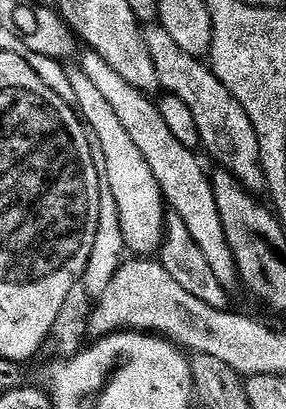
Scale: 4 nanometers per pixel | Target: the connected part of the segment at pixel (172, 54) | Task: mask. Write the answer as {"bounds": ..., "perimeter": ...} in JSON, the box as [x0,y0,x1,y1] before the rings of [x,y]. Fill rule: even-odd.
{"bounds":[150,36,267,195],"perimeter":[[[165,36],[162,41],[150,47],[152,67],[158,76],[159,86],[187,105],[198,128],[201,148],[207,149],[222,164],[219,166],[235,177],[245,189],[255,195],[261,194],[261,189],[263,192],[267,188],[266,176],[260,163],[262,144],[242,105],[220,83],[209,64],[176,47],[171,37]]]}

